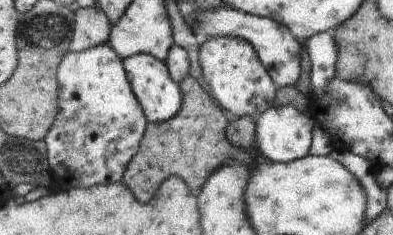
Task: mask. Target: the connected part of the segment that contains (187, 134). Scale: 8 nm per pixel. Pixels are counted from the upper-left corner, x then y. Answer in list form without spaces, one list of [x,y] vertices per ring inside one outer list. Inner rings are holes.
[[[189,74],[178,83],[185,97],[182,110],[166,122],[147,124],[137,154],[133,156],[121,178],[121,183],[128,188],[135,188],[135,196],[139,196],[143,204],[153,198],[159,188],[159,182],[163,182],[165,178],[169,179],[169,176],[179,176],[186,184],[191,184],[191,188],[201,190],[206,180],[222,168],[223,164],[231,160],[250,164],[252,160],[246,149],[235,148],[229,138],[225,138],[227,120],[223,118],[221,108],[203,90],[197,79]]]

